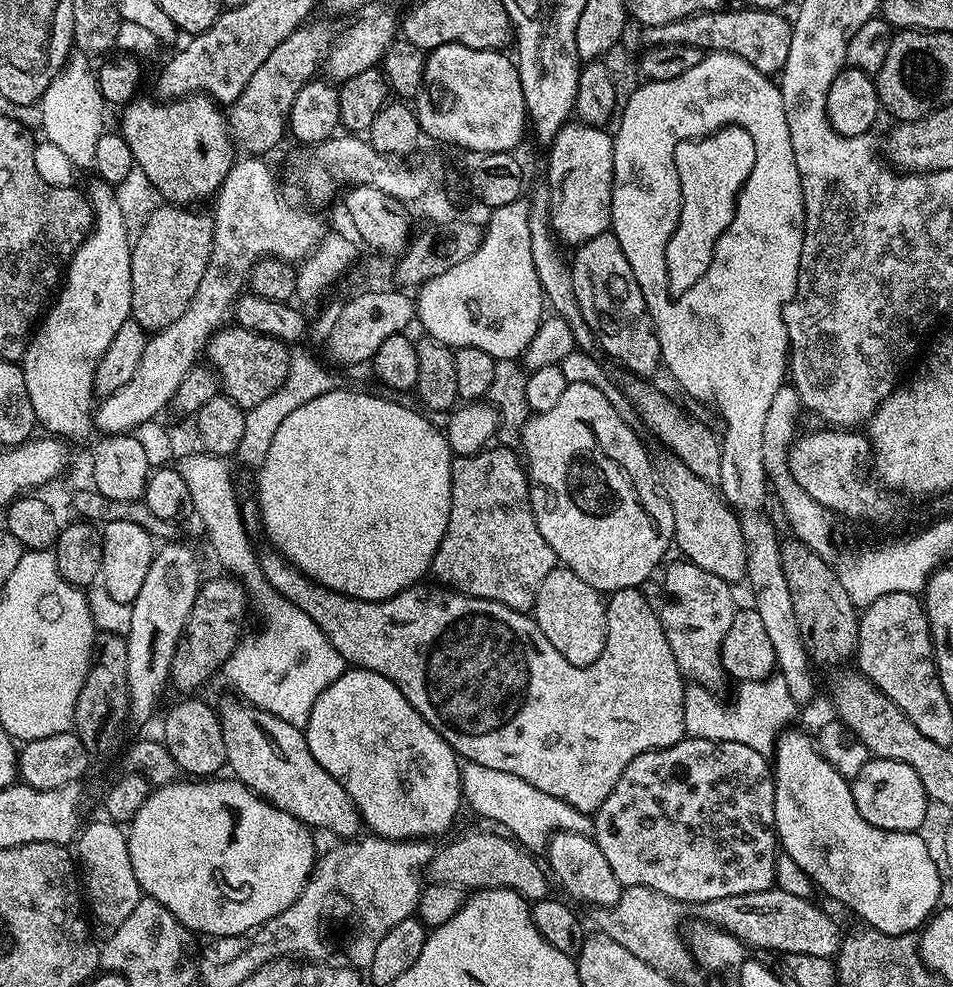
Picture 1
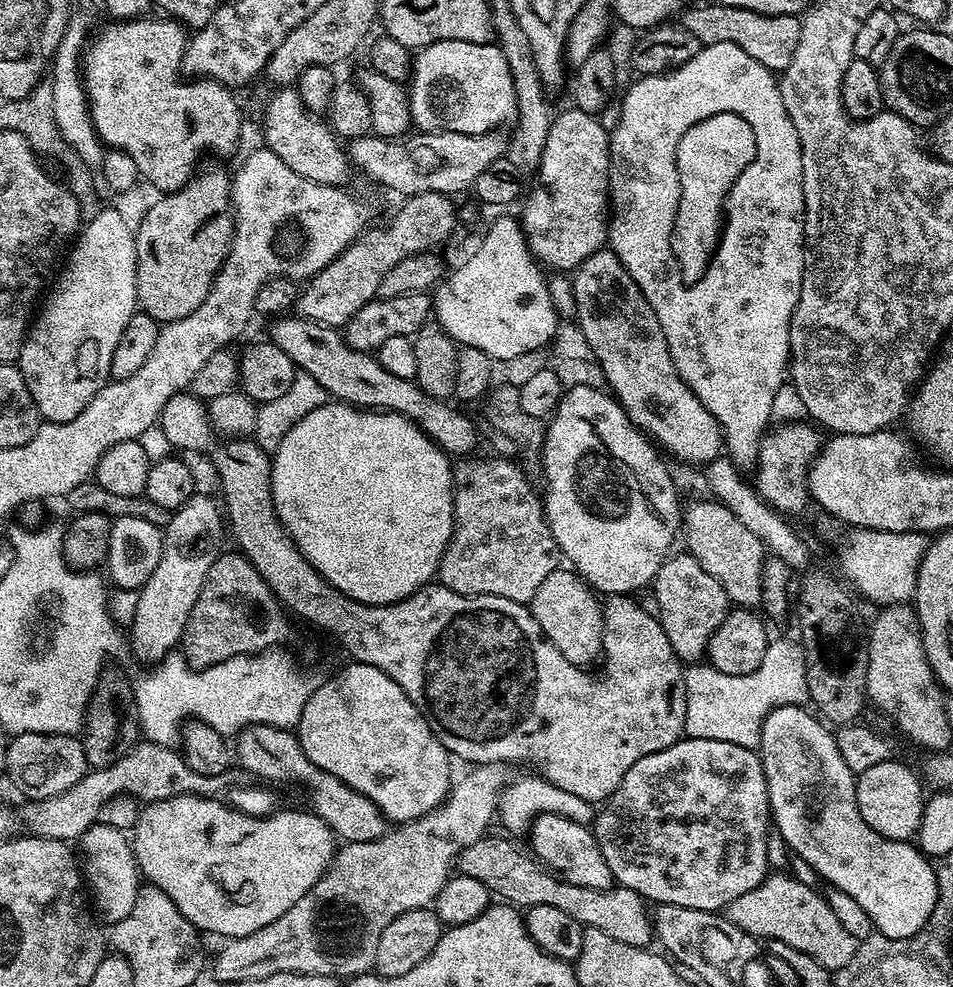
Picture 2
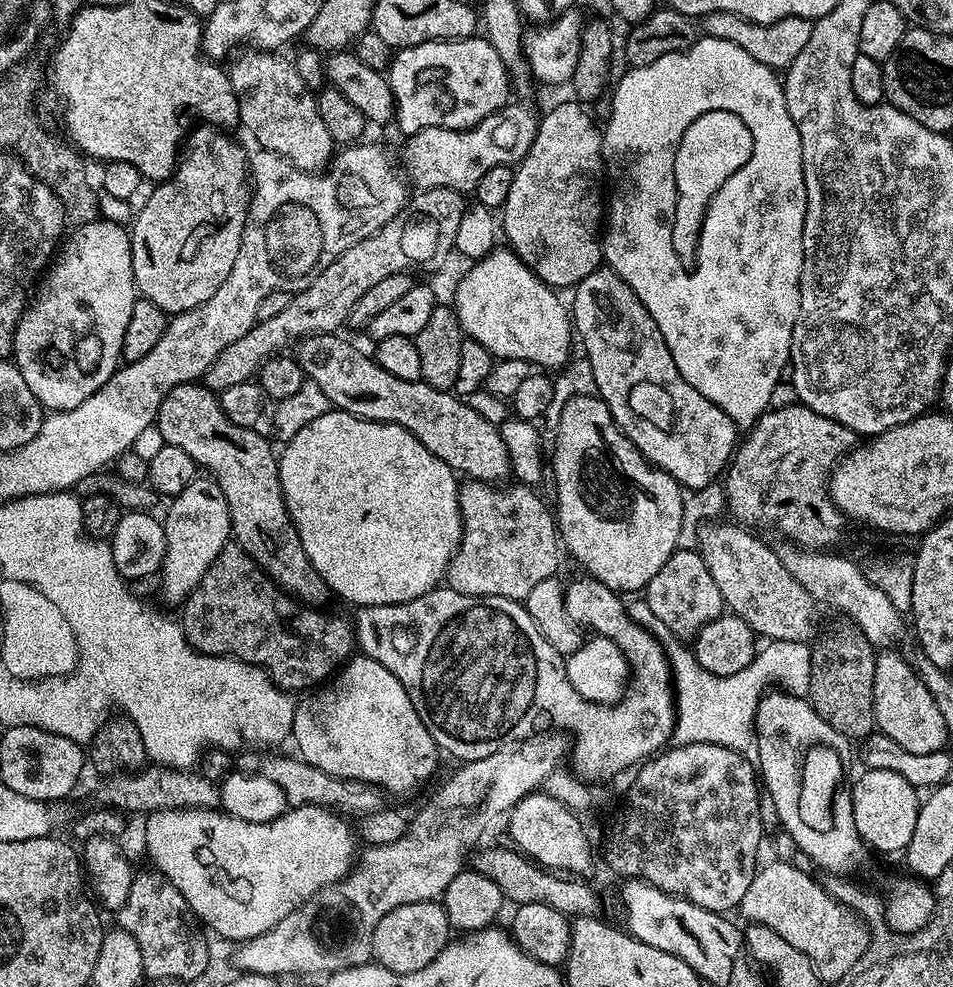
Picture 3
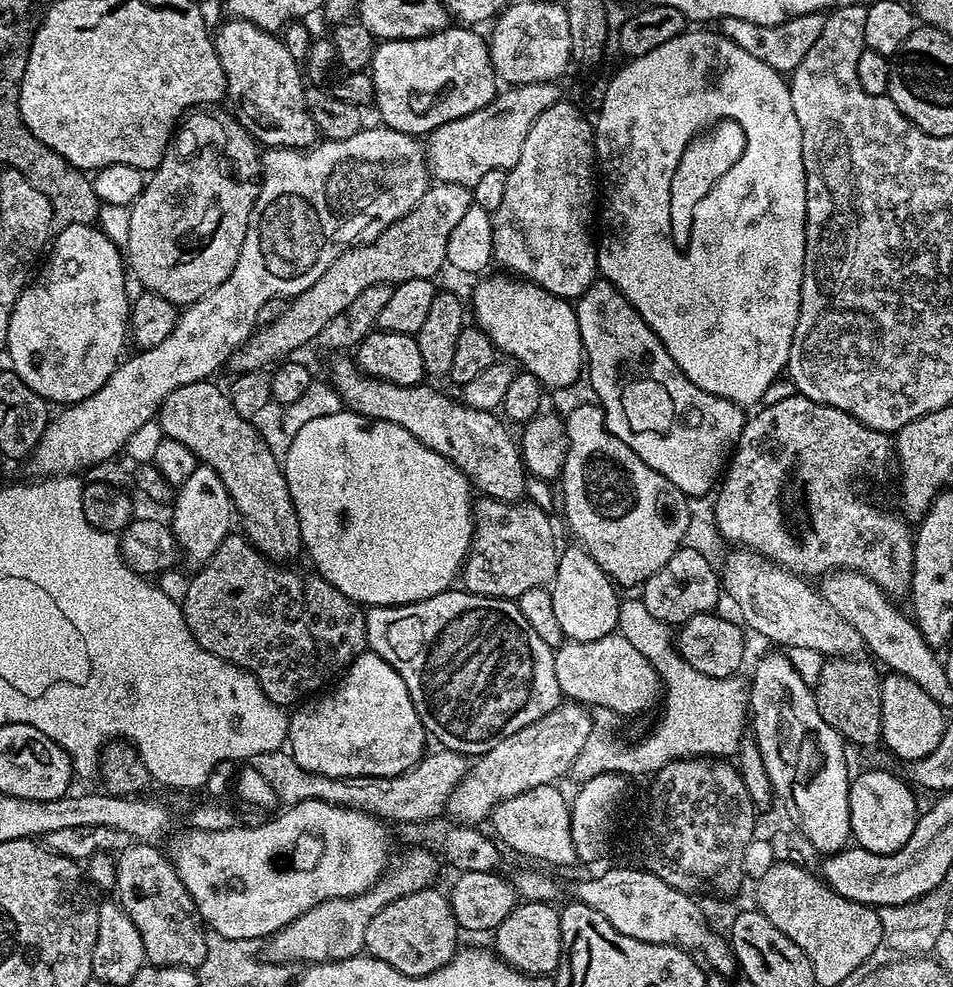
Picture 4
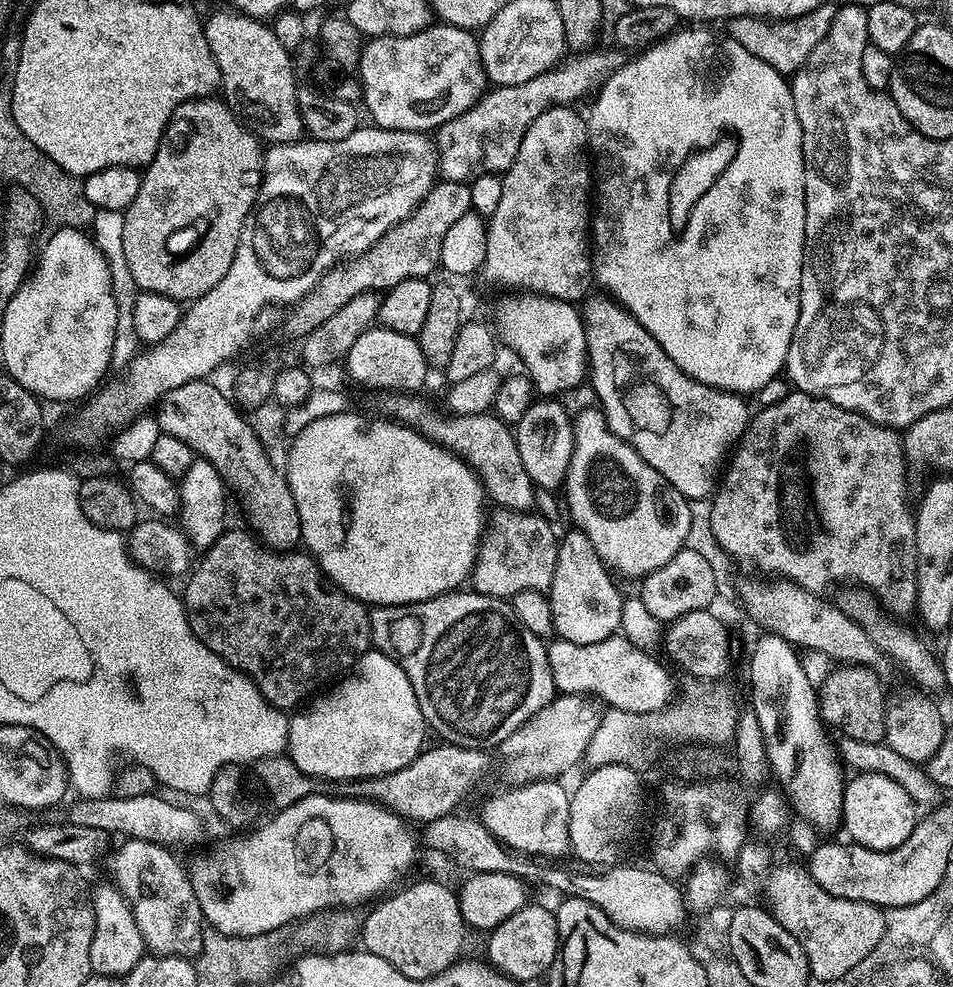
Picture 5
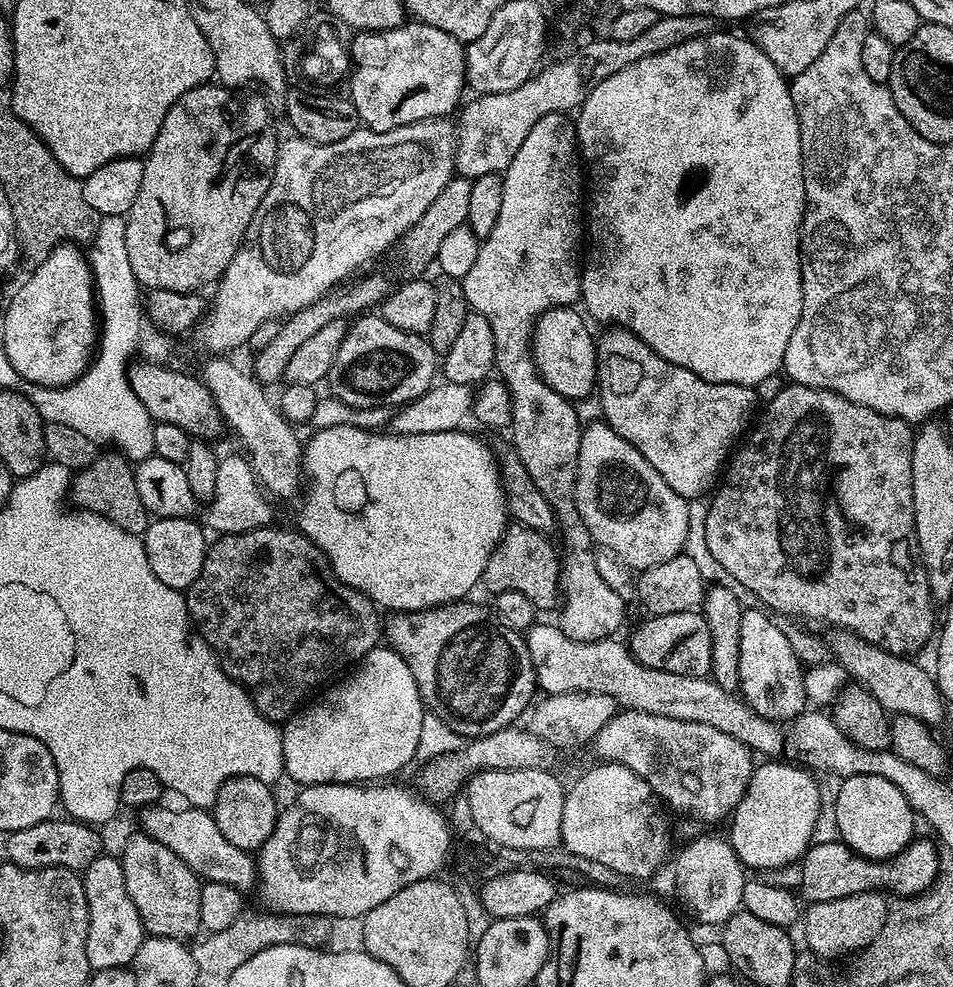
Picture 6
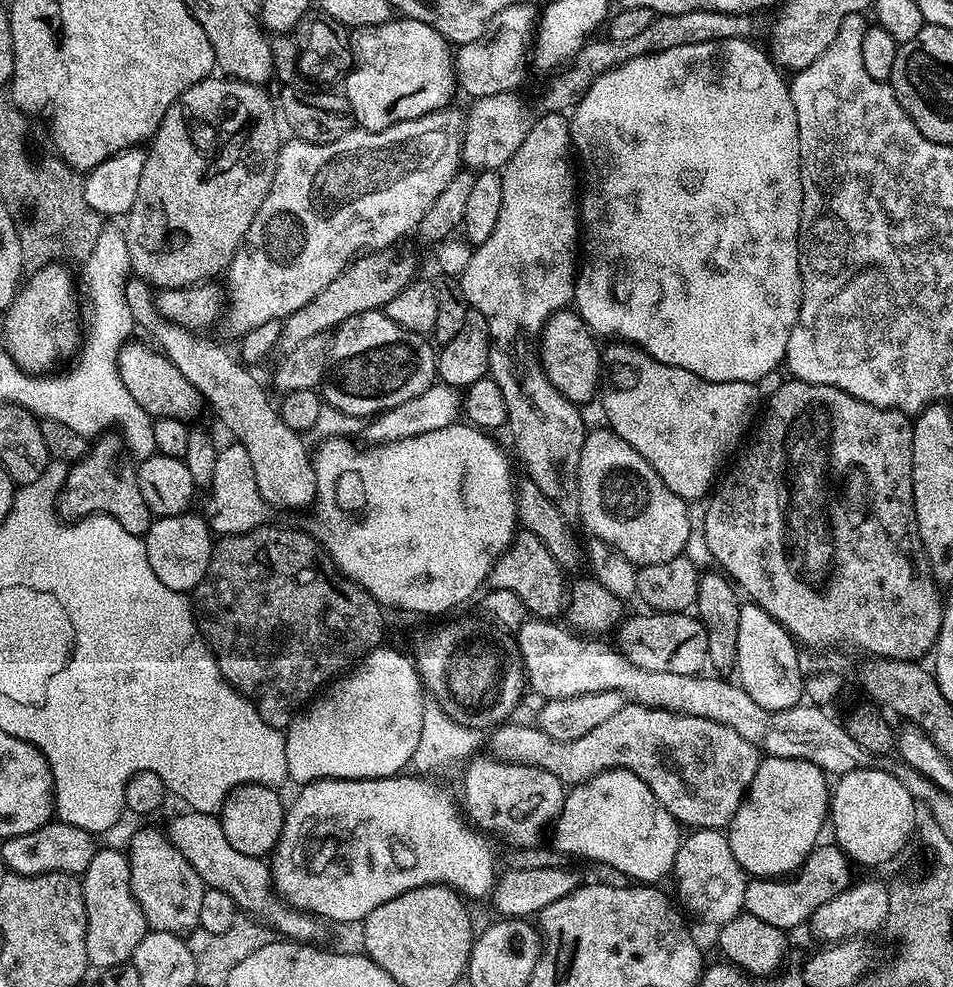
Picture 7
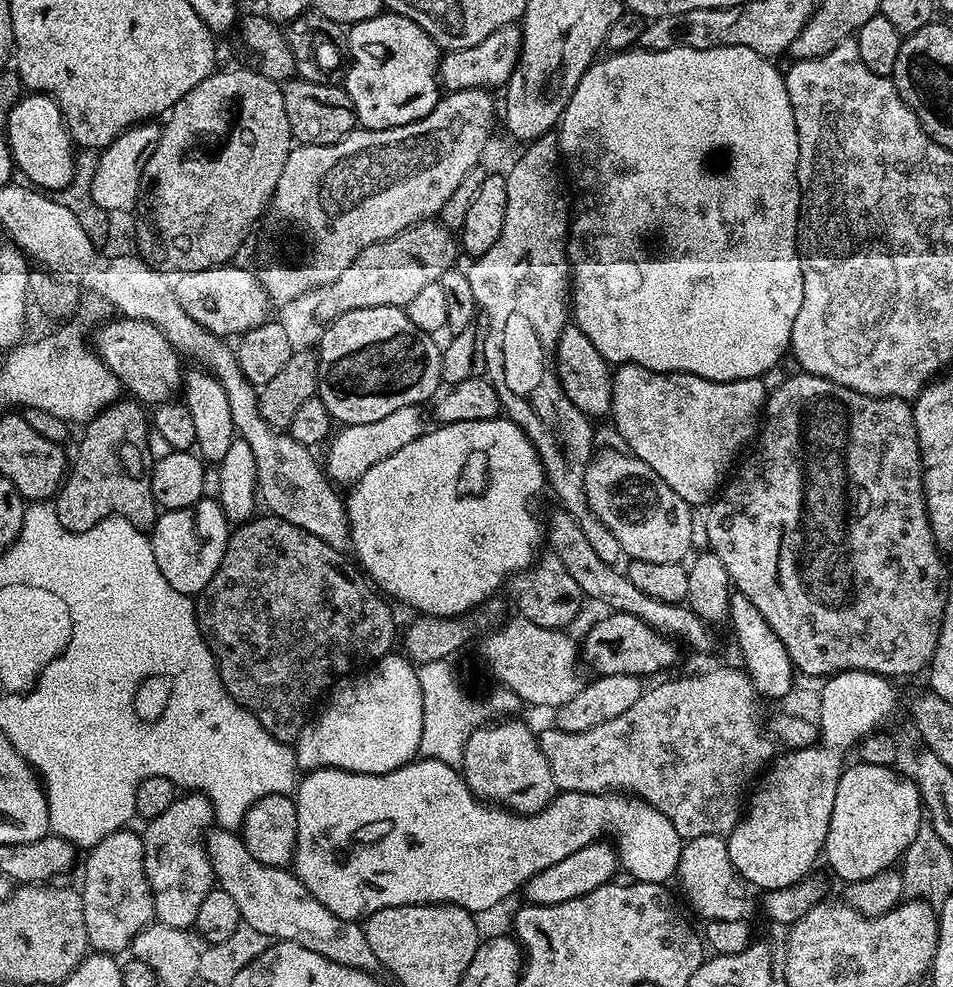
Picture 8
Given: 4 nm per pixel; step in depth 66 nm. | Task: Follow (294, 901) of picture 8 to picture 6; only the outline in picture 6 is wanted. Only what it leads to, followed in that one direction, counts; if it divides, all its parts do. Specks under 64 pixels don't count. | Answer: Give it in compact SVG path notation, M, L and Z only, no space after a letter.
M148 806L139 813L143 835L154 838L166 846L166 850L174 850L190 870L194 870L201 881L210 884L225 884L235 888L241 894L247 894L258 884L258 864L249 853L238 850L238 846L230 846L226 842L222 830L218 830L216 820L211 811L183 806L175 812L165 806Z

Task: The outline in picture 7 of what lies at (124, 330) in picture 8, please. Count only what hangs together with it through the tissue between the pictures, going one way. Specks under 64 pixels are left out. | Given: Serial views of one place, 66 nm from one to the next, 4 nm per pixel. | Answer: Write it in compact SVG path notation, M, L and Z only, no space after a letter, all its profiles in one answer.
M128 342L120 350L120 374L125 388L135 399L142 410L153 418L174 418L187 421L188 416L196 412L196 407L202 404L202 397L196 387L182 375L182 370L170 362L170 358L157 350L151 343L134 344Z

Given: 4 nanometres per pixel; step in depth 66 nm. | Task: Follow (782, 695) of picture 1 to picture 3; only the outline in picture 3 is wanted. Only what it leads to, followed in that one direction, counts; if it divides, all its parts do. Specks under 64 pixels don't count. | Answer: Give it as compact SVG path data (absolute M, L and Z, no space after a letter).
M634 598L631 599L627 603L628 616L631 617L636 624L642 624L647 629L649 633L653 637L655 637L659 643L664 648L664 653L667 654L668 664L671 666L672 670L672 679L673 679L673 691L676 694L676 726L673 732L673 743L677 744L712 744L712 745L720 745L726 746L727 749L734 749L736 752L749 753L755 747L755 729L756 729L756 714L757 714L757 704L760 701L761 697L764 693L771 687L770 682L776 681L779 687L782 687L785 691L788 691L794 696L803 696L805 697L809 690L809 682L810 682L810 664L812 662L812 651L811 647L806 642L786 642L785 640L771 640L757 651L756 656L753 658L752 662L749 666L746 666L743 670L738 670L737 673L732 675L716 675L710 673L710 670L706 670L705 667L702 666L700 662L698 662L696 658L695 651L688 647L686 648L683 644L685 644L679 637L676 637L673 632L670 630L668 626L663 625L661 621L654 615L654 610L650 609L650 604L647 599L644 598Z

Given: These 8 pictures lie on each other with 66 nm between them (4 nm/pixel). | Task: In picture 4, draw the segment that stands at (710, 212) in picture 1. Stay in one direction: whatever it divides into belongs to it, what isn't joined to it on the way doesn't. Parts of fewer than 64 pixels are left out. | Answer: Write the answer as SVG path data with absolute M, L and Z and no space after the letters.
M724 124L719 131L715 131L713 137L701 139L698 144L684 155L683 164L680 164L676 179L673 180L672 191L672 226L675 228L675 240L684 242L689 236L694 223L691 215L696 213L706 194L712 192L717 181L724 180L726 169L740 162L742 146L744 145L743 135L736 125Z

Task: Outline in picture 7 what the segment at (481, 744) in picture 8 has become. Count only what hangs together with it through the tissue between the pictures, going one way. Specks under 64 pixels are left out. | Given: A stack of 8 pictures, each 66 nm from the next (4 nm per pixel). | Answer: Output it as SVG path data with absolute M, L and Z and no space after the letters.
M492 754L482 755L474 755L464 769L462 808L467 819L485 833L501 832L516 844L534 843L540 831L547 829L560 813L565 784L554 774L530 764L512 764Z

